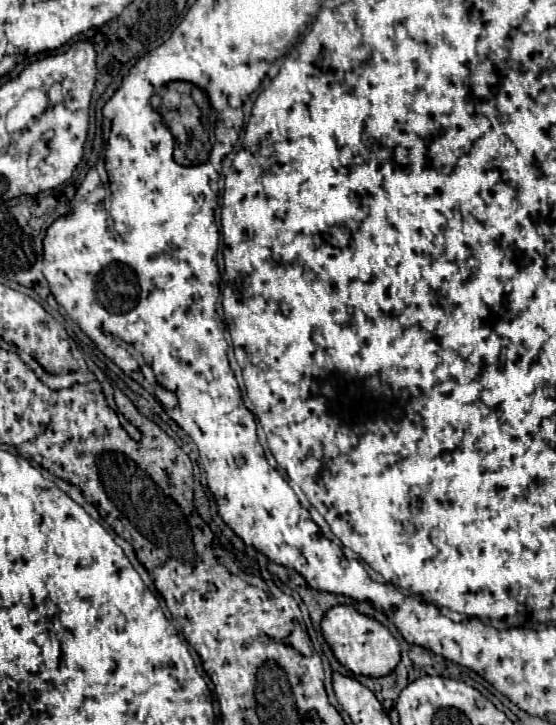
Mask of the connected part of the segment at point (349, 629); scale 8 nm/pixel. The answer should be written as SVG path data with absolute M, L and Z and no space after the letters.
M339 604L339 606L331 608L323 616L321 632L323 632L323 638L327 640L327 644L331 646L335 658L347 670L351 670L355 676L371 676L371 678L387 676L395 670L395 666L401 660L401 656L399 656L401 648L399 648L399 642L395 640L395 636L383 624L359 614L351 606Z

